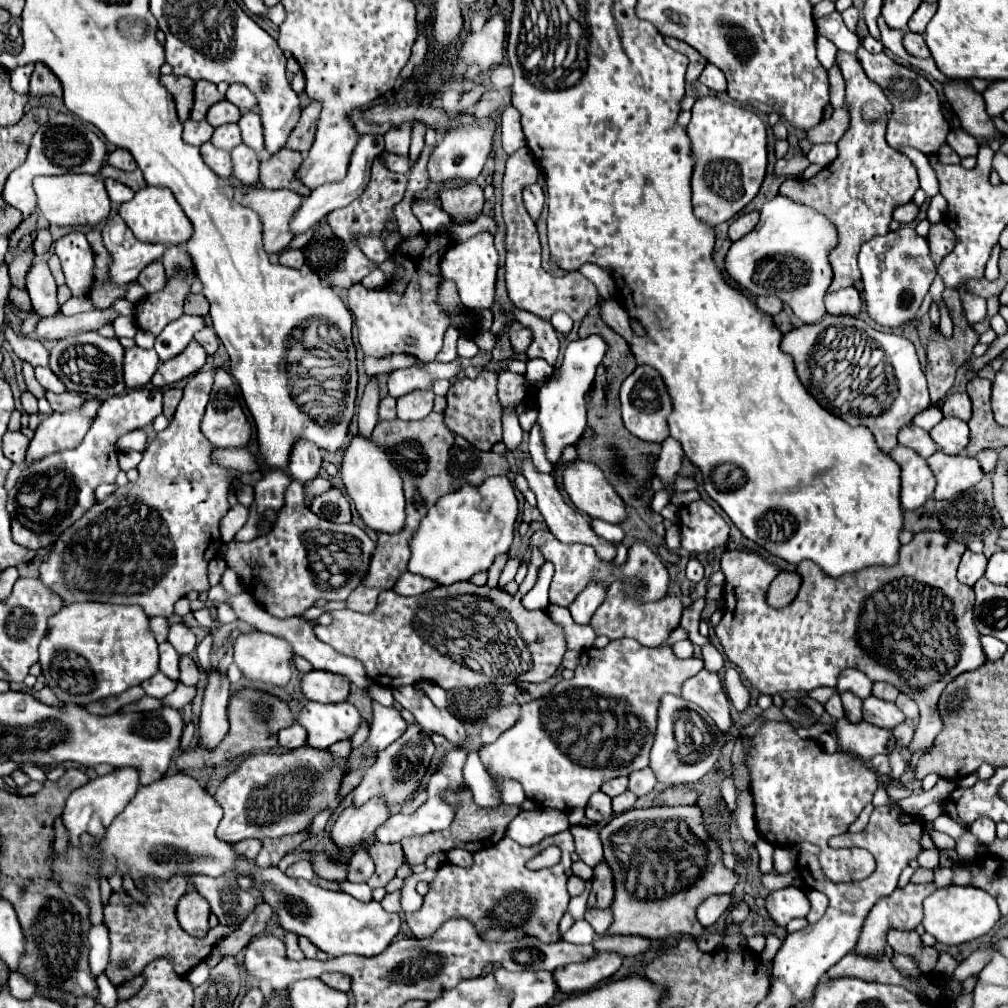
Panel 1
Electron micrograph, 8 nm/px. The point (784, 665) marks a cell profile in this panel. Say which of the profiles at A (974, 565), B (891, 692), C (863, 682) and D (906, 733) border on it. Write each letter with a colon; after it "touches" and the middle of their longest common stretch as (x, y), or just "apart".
A: touches (957, 570)
B: touches (889, 683)
C: touches (859, 671)
D: touches (912, 737)

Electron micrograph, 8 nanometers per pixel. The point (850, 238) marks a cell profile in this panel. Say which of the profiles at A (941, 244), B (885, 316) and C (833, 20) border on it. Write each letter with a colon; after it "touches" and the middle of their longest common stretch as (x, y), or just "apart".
A: apart
B: touches (860, 249)
C: touches (847, 51)

